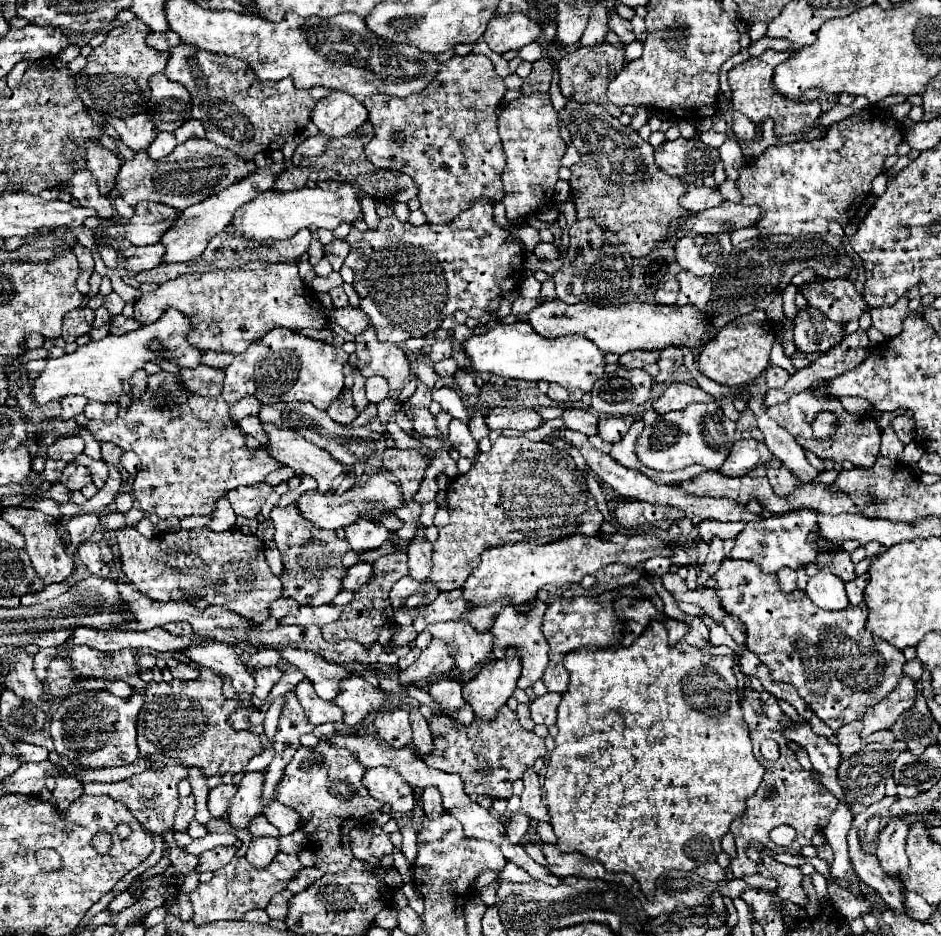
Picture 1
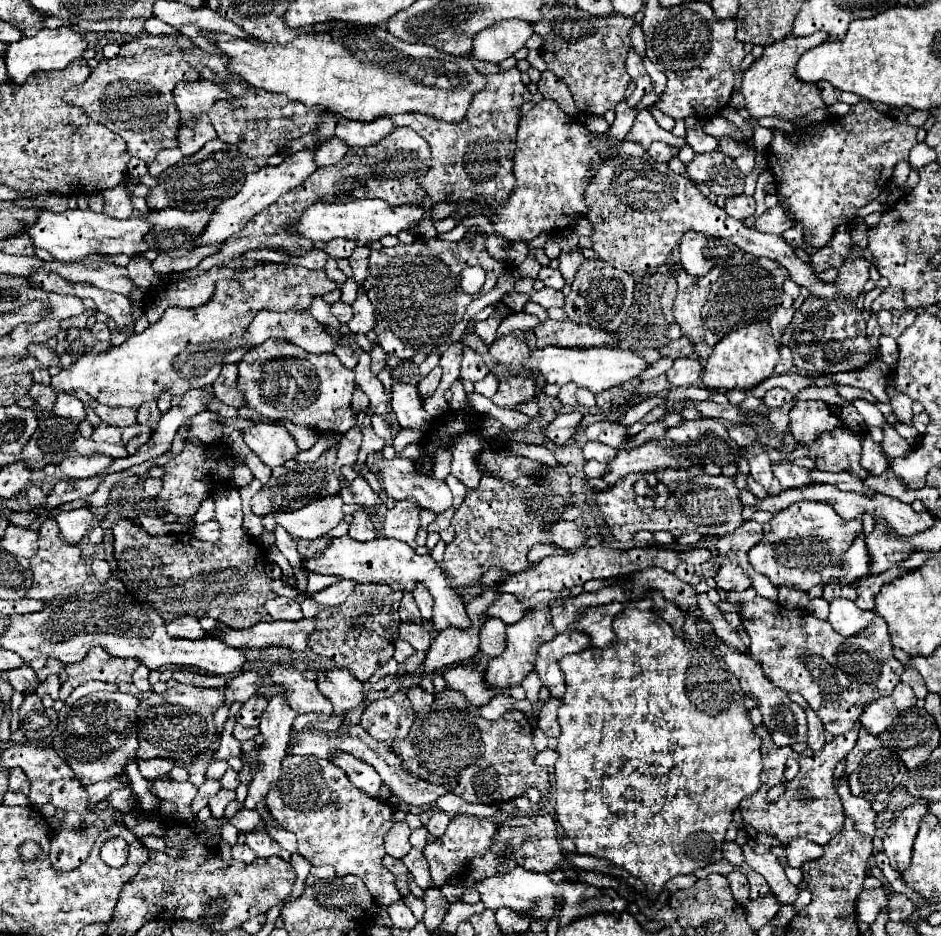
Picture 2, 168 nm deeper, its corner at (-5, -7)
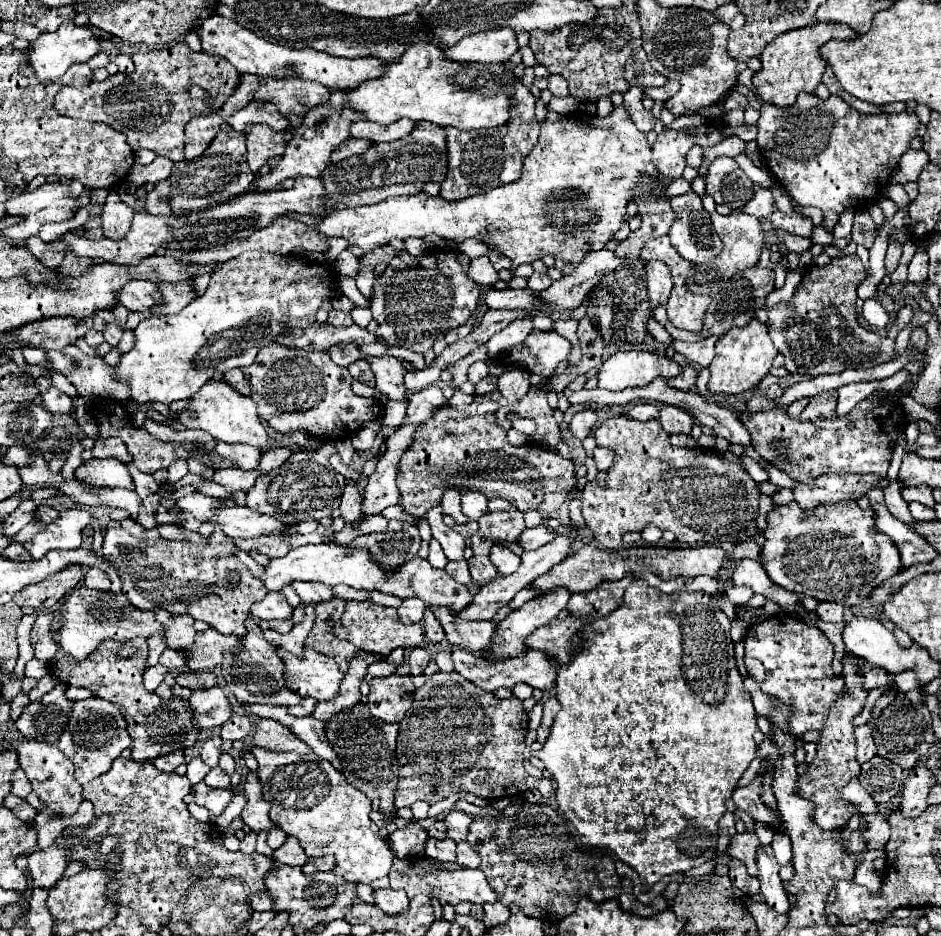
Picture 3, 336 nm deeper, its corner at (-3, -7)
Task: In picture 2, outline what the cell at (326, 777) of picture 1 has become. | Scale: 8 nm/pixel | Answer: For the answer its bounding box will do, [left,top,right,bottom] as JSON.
[266,755,400,907]

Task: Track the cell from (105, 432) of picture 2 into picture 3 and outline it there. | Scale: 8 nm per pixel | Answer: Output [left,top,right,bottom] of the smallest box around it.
[92,437,132,463]

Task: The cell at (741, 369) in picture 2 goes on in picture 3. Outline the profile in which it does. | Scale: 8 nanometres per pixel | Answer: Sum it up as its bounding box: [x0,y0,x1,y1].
[708,319,778,395]

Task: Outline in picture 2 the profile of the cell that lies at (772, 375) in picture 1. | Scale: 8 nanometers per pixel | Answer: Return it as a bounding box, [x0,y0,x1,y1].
[764,387,792,407]

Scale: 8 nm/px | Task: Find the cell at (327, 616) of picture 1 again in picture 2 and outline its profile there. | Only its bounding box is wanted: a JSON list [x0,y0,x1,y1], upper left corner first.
[224,619,314,653]

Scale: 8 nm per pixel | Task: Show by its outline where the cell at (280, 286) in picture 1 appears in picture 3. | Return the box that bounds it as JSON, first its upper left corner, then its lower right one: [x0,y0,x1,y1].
[152,281,194,315]

